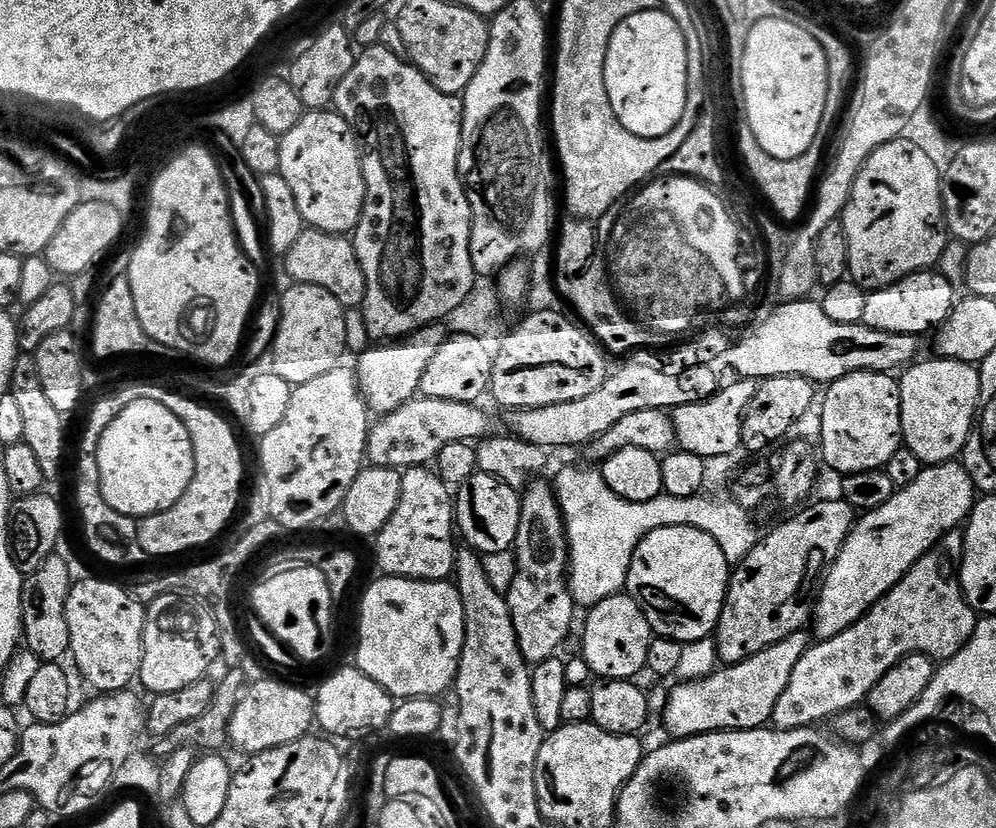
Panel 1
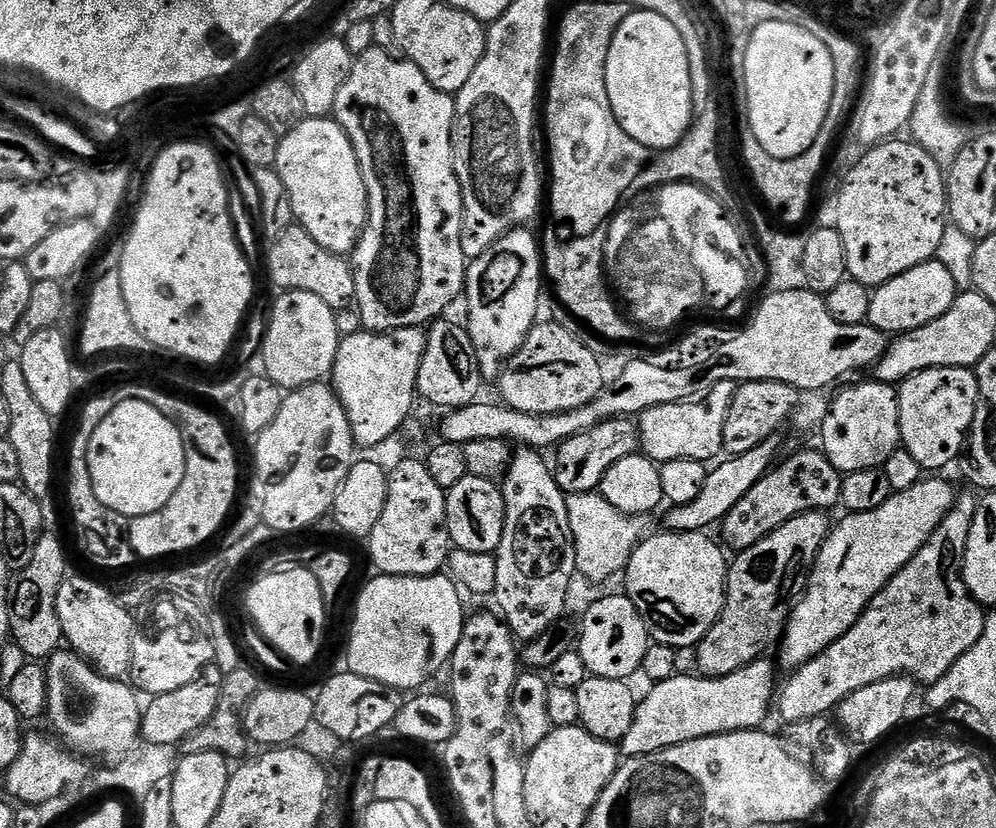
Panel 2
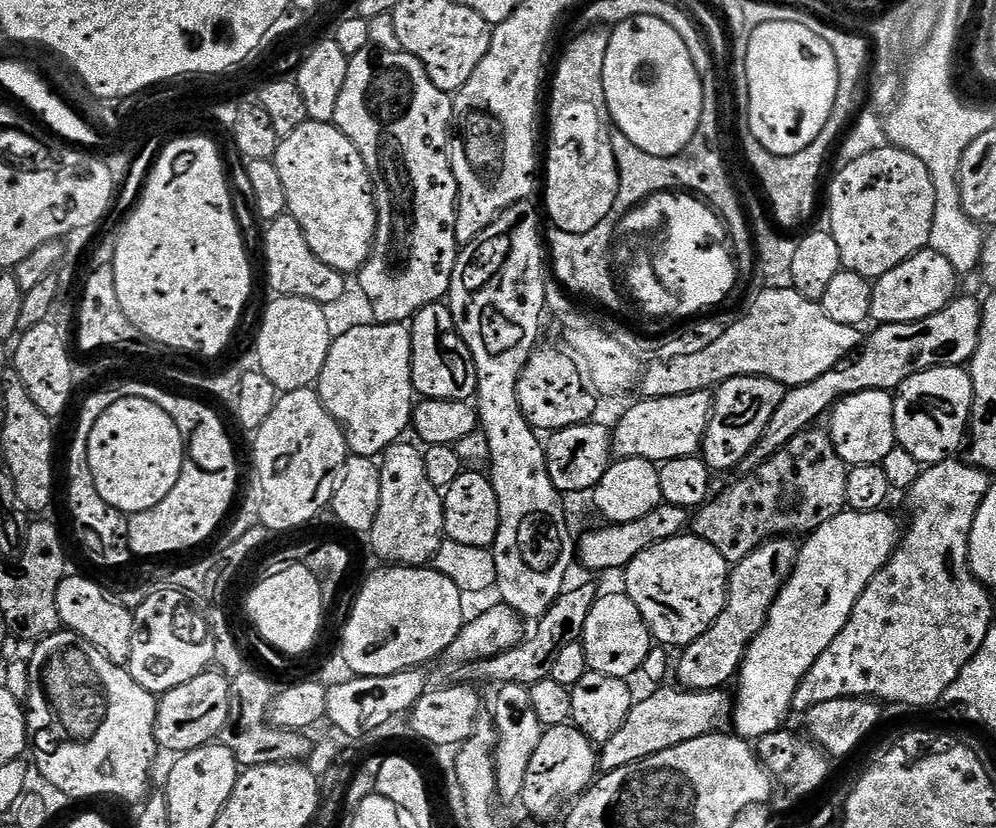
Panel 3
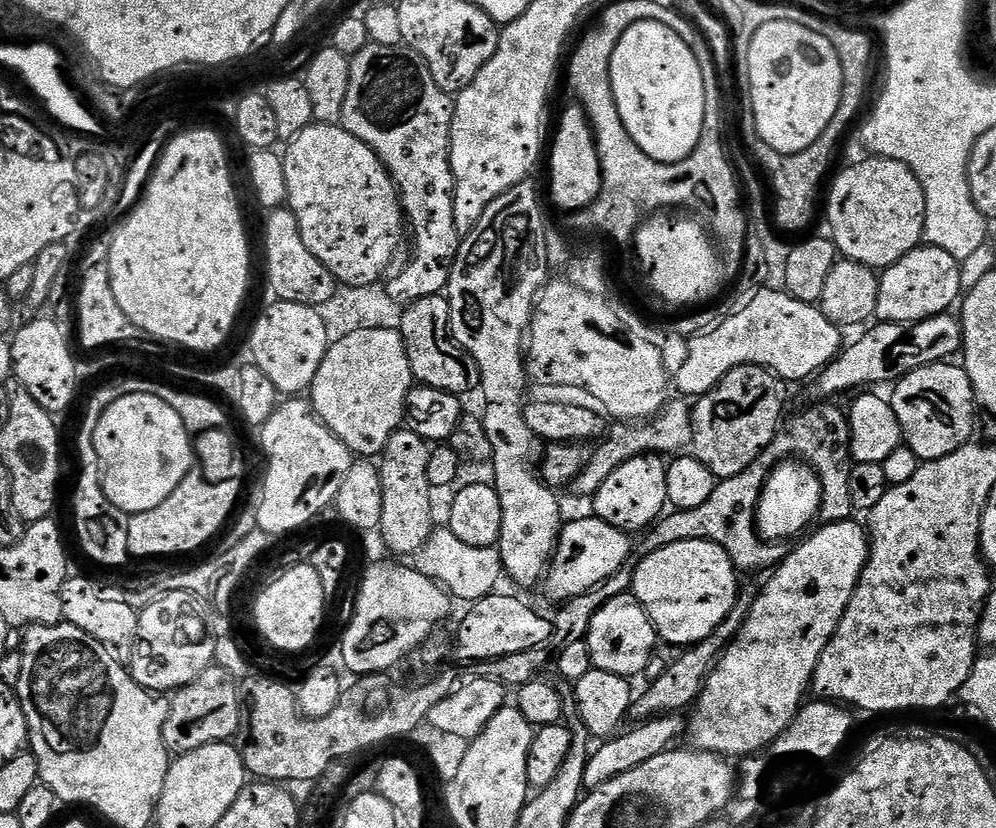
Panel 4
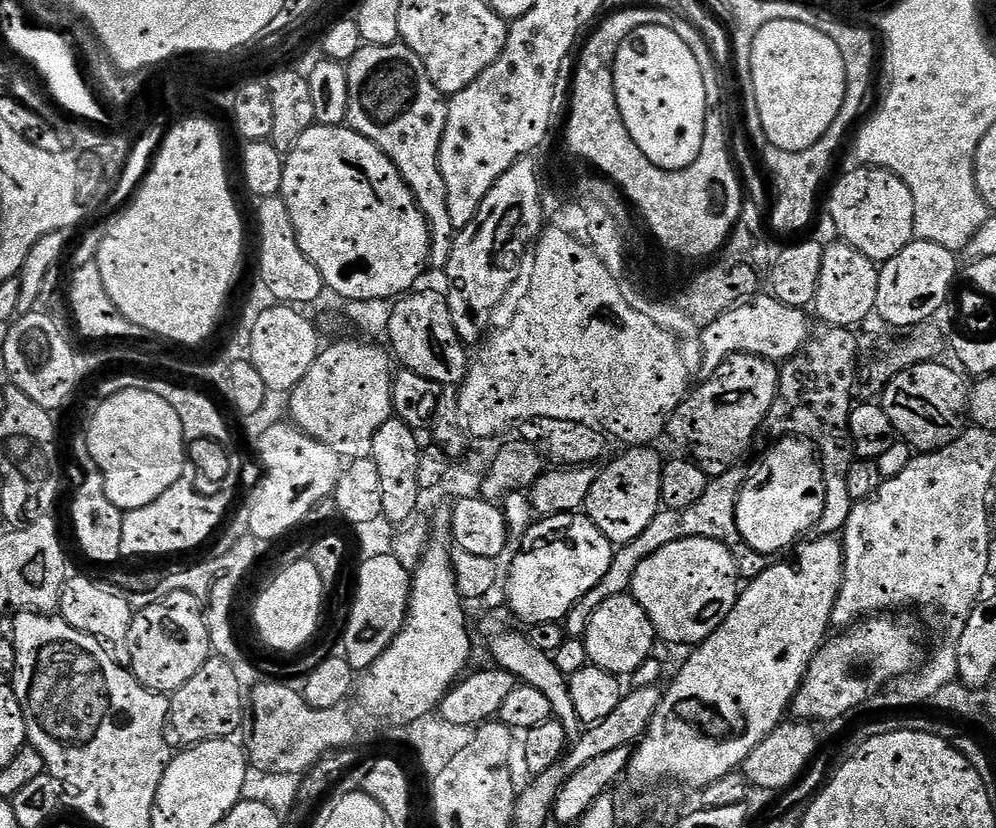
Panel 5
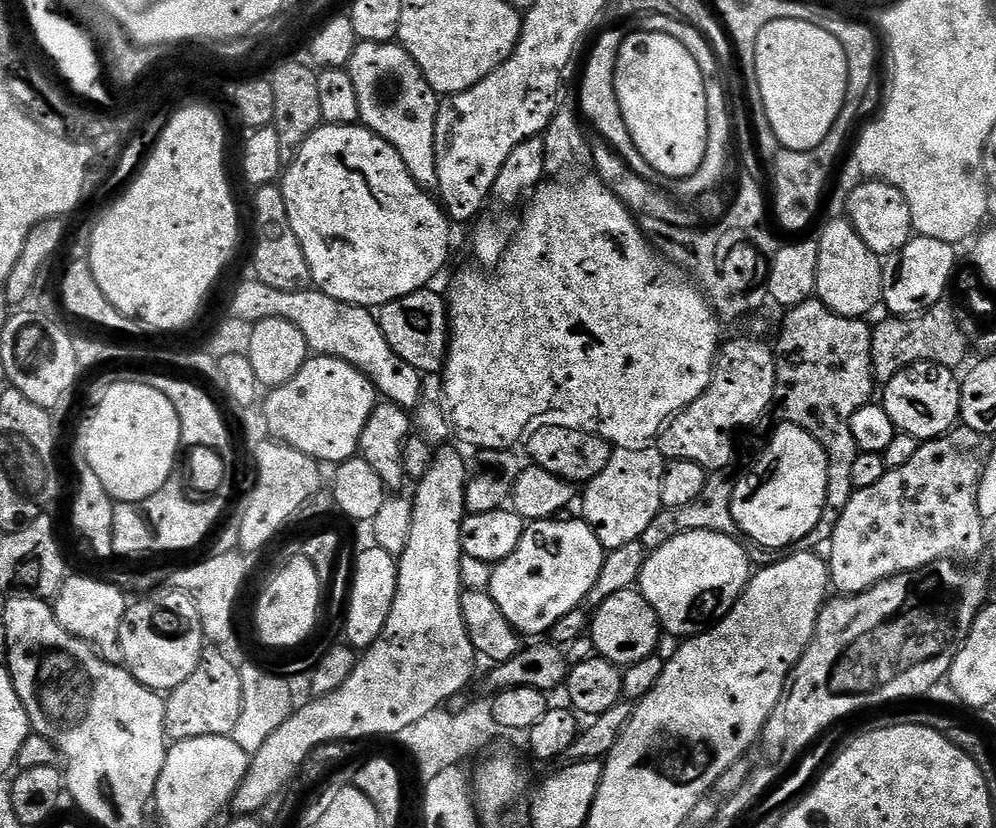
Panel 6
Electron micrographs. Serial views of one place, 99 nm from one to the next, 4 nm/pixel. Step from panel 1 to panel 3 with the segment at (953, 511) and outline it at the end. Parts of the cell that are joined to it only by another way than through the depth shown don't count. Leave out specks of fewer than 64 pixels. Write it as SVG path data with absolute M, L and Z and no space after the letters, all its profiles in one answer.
M888 510L838 513L799 545L796 568L770 606L766 626L740 663L730 721L735 735L749 742L783 729L793 711L794 694L820 655L846 626L862 590L888 565L902 539L902 524Z

